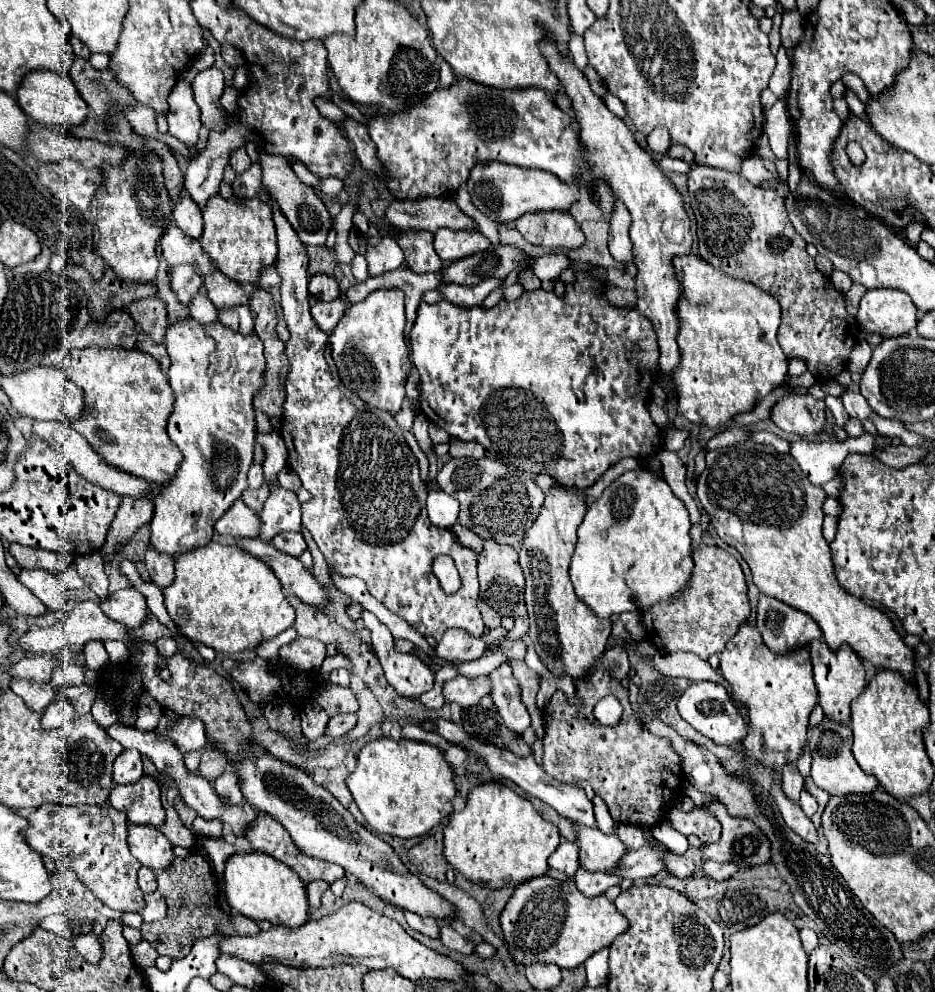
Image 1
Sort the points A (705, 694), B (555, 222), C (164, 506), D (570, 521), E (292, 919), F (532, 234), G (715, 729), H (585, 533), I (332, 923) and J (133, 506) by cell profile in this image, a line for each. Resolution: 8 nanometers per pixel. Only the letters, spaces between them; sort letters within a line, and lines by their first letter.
A G
B F
C
D
E
H
I
J

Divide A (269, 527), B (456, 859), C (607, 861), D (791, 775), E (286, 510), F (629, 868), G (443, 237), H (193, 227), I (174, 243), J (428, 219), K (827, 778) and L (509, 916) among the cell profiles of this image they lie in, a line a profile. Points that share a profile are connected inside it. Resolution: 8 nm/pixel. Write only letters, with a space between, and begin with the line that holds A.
A E
B
C
D
F
G
H
I
J
K
L

